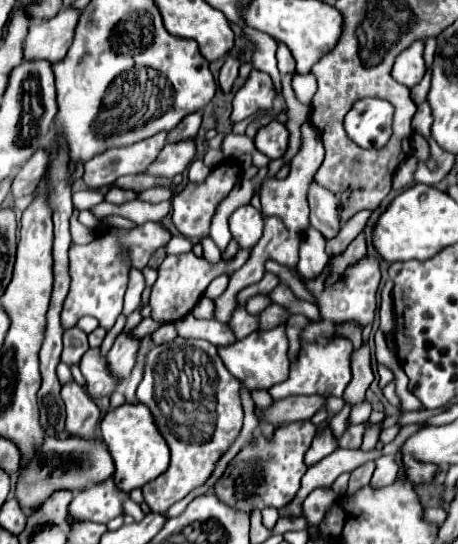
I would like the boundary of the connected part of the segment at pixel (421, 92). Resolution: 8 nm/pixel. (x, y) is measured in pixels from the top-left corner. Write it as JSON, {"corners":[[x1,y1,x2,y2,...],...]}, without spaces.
{"corners":[[428,68,424,78,410,90,410,96,416,105,423,103,426,100,427,93,430,88,432,77,432,68]]}

